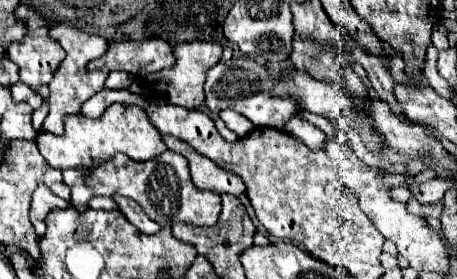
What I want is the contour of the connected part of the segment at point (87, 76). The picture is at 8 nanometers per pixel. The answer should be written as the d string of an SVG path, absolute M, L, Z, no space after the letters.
M55 25L55 27L51 29L51 37L55 37L55 39L61 43L61 47L63 47L65 53L67 53L67 57L59 63L59 67L57 67L55 73L53 73L53 81L49 83L49 89L51 89L49 107L51 107L51 111L49 111L47 119L45 119L43 125L41 125L41 131L43 131L43 133L61 135L61 131L63 131L63 119L65 119L67 115L77 113L77 111L81 109L81 105L83 105L89 97L93 97L97 91L101 91L101 89L105 87L105 79L107 79L107 75L109 75L109 69L103 67L103 69L97 69L97 71L89 71L89 69L87 69L87 63L89 63L91 59L95 59L95 57L101 57L101 55L107 51L109 43L107 43L107 39L101 37L101 35L91 35L91 33L87 33L87 31L83 31L83 29L77 29L77 27L73 27L73 25Z

